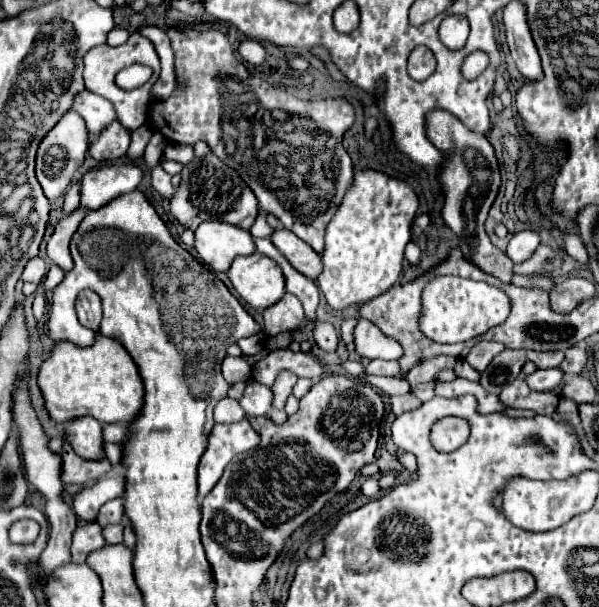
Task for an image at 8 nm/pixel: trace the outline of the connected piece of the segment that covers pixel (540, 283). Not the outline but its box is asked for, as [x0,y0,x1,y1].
[512,275,556,293]

